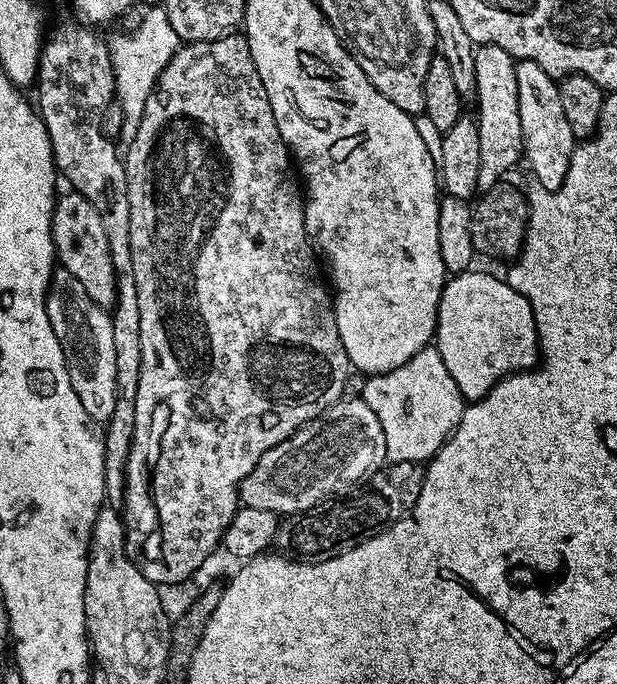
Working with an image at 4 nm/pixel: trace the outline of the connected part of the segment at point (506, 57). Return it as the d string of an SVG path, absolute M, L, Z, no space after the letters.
M483 44L476 48L475 54L475 88L476 88L476 121L478 123L478 137L480 139L480 167L478 171L478 180L476 191L478 194L492 190L494 185L501 183L501 180L505 177L504 174L508 173L518 162L521 163L524 155L524 139L522 138L522 120L518 113L518 80L517 80L517 61L513 57L503 50L500 46L494 46L493 44Z

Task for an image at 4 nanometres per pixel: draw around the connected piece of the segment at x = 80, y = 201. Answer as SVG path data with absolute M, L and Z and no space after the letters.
M68 190L57 195L52 215L52 241L59 267L70 270L78 282L82 282L86 294L98 302L98 306L110 310L116 301L116 275L114 262L110 262L110 245L106 243L106 229L98 219L98 210L90 206L82 194Z

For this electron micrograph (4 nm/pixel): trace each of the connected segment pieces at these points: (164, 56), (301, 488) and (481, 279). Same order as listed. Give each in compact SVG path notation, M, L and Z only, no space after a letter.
M162 6L152 8L140 20L140 32L133 36L116 36L107 41L108 53L112 59L112 69L116 79L115 99L122 106L124 115L124 130L118 140L127 146L134 142L134 134L138 134L138 126L144 117L146 102L152 97L160 78L160 71L174 58L174 54L181 48L182 42L178 34L170 26L170 18L166 18L166 10Z
M341 398L330 404L309 424L292 432L290 438L266 450L266 454L258 458L258 466L254 466L240 484L241 505L273 511L279 518L292 516L351 489L383 468L388 455L386 434L382 434L378 414L366 406L364 399L348 399Z
M469 270L466 272L453 275L451 279L445 283L440 301L438 302L438 314L436 315L436 334L434 337L434 346L438 350L438 354L442 354L442 362L446 362L446 370L450 370L450 378L454 378L458 390L464 395L465 401L475 402L486 395L491 388L499 384L506 377L518 372L527 373L529 370L537 367L540 362L540 335L536 329L534 322L534 310L530 310L530 302L522 294L518 294L518 290L514 290L508 285L507 279L491 276L488 272L476 272Z

